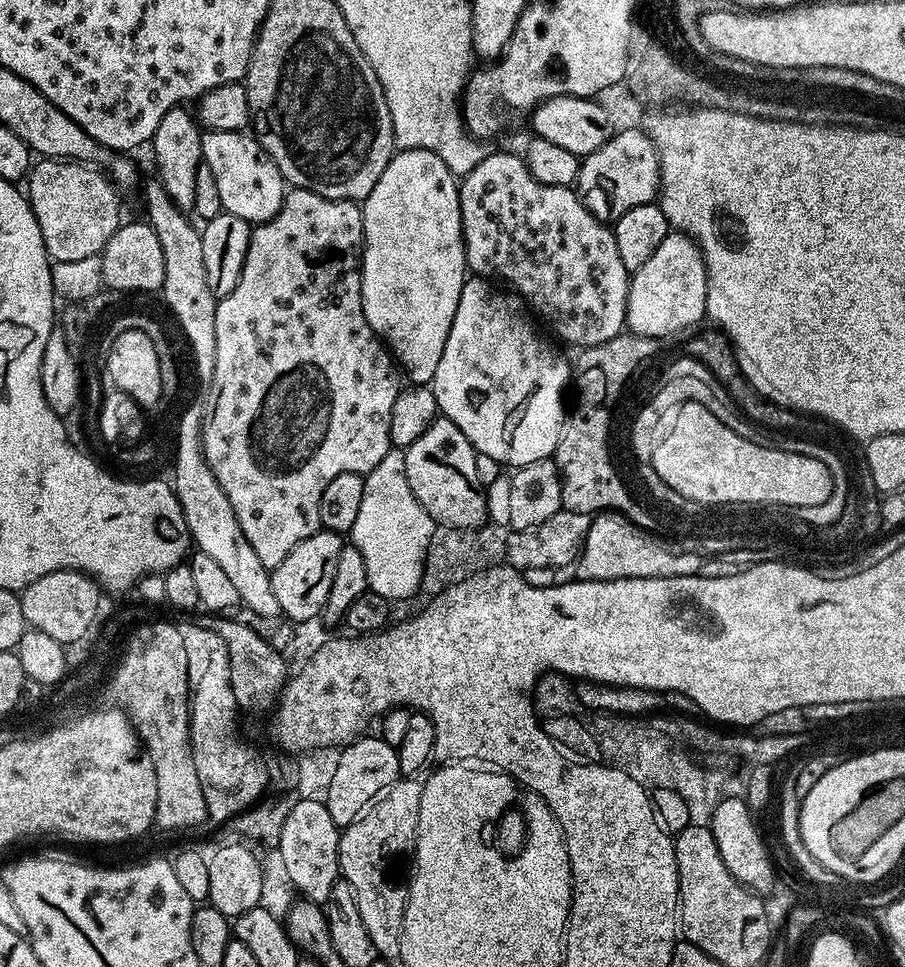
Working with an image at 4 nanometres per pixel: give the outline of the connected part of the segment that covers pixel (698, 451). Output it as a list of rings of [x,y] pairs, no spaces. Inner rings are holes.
[[[684,404],[678,413],[674,425],[669,426],[666,438],[653,450],[651,465],[670,486],[670,490],[678,490],[686,498],[703,504],[733,504],[734,502],[758,502],[776,506],[785,504],[788,510],[796,507],[819,506],[833,496],[832,474],[818,458],[804,457],[802,454],[783,452],[780,449],[770,449],[758,446],[742,434],[734,434],[730,426],[722,426],[706,406]]]

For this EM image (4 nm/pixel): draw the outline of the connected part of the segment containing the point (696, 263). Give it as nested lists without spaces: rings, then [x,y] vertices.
[[[679,230],[669,231],[666,238],[662,238],[662,246],[654,250],[654,255],[645,262],[638,271],[631,273],[628,281],[628,297],[626,298],[626,310],[624,311],[624,323],[627,331],[634,336],[672,336],[683,328],[695,329],[701,319],[705,319],[708,307],[706,306],[706,294],[708,293],[708,275],[704,265],[704,255],[700,248],[689,236],[685,236]]]

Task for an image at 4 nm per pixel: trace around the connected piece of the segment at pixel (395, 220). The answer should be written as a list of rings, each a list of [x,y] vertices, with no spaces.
[[[428,148],[397,151],[386,170],[382,170],[382,178],[374,182],[374,190],[370,190],[362,202],[362,211],[364,255],[360,277],[362,310],[366,314],[366,322],[384,341],[399,371],[411,383],[431,385],[434,370],[438,370],[438,362],[442,362],[442,350],[446,350],[446,338],[450,334],[450,326],[458,310],[458,298],[466,279],[457,177],[453,176],[445,162],[438,159],[438,154],[430,154]]]

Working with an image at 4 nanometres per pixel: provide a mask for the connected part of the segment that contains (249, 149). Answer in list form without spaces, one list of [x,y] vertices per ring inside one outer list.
[[[205,131],[202,135],[203,163],[210,166],[214,173],[214,179],[218,181],[218,195],[222,197],[222,206],[225,212],[234,214],[238,218],[247,220],[255,226],[272,220],[277,214],[284,201],[286,181],[284,175],[278,170],[278,166],[262,150],[262,146],[256,140],[255,135],[243,132],[213,132]]]

